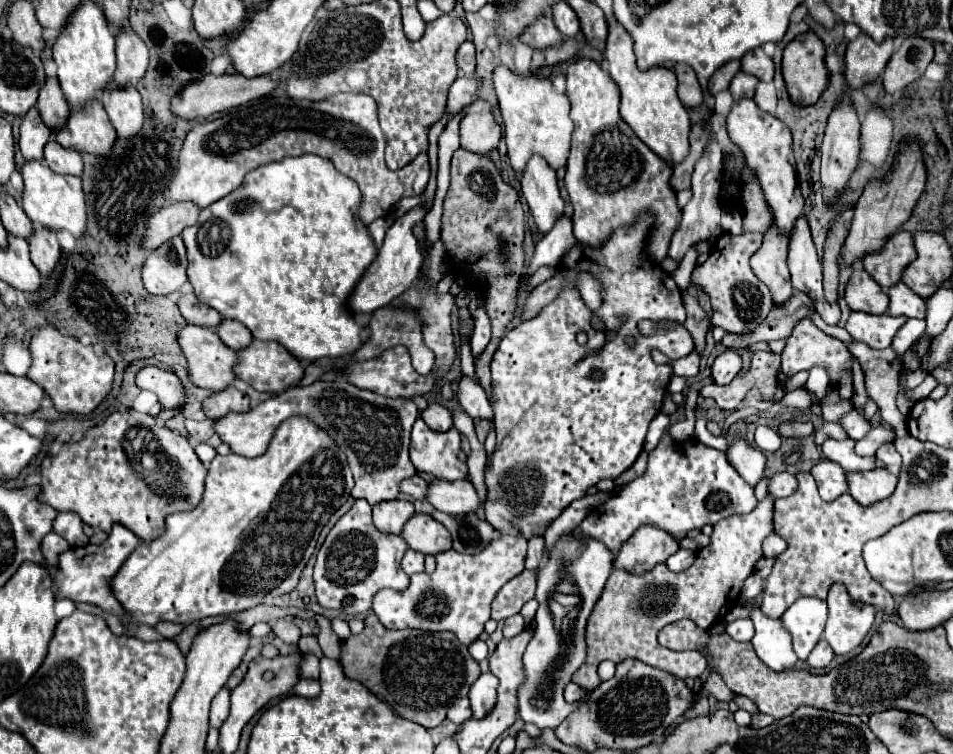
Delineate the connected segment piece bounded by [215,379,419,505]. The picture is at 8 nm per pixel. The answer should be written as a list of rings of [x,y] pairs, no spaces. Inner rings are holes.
[[[345,379],[317,381],[307,387],[287,389],[247,413],[227,415],[215,421],[215,431],[223,443],[233,449],[233,453],[243,457],[259,457],[267,451],[277,427],[289,417],[307,417],[319,429],[331,435],[335,445],[345,453],[347,463],[353,471],[355,487],[351,495],[355,499],[363,497],[371,505],[387,499],[397,499],[401,493],[399,483],[417,473],[409,459],[411,427],[419,417],[415,403],[411,399],[391,399],[369,389],[359,389]]]

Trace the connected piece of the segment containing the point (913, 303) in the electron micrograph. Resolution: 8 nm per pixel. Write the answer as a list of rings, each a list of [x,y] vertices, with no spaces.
[[[903,281],[895,283],[889,289],[889,315],[905,315],[905,317],[917,317],[925,319],[925,301],[911,291]]]

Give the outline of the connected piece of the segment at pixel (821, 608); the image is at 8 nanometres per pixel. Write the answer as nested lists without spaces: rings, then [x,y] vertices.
[[[811,597],[797,599],[781,617],[783,629],[793,637],[793,649],[799,659],[807,659],[821,639],[827,621],[827,603]]]

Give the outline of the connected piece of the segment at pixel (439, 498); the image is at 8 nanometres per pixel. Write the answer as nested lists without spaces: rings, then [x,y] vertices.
[[[437,479],[429,485],[427,501],[443,513],[449,515],[469,515],[477,513],[481,507],[481,501],[475,493],[475,487],[471,485],[469,479],[459,479],[459,481],[443,481]]]

